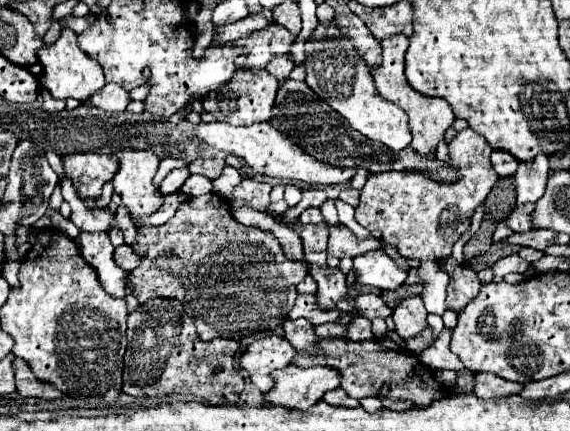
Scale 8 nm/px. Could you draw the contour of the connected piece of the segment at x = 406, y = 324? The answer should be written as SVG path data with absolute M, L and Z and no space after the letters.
M409 295L399 305L393 309L393 321L395 321L395 331L399 333L401 339L415 337L425 325L427 311L423 307L421 295Z

